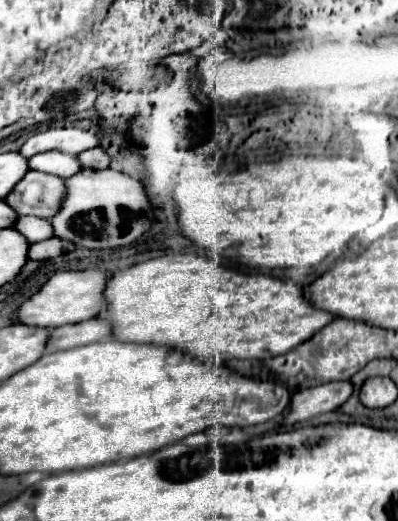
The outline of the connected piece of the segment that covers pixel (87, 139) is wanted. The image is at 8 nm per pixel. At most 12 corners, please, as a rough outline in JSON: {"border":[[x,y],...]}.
{"border":[[48,128],[26,140],[20,154],[46,150],[80,154],[100,144],[92,130]]}

